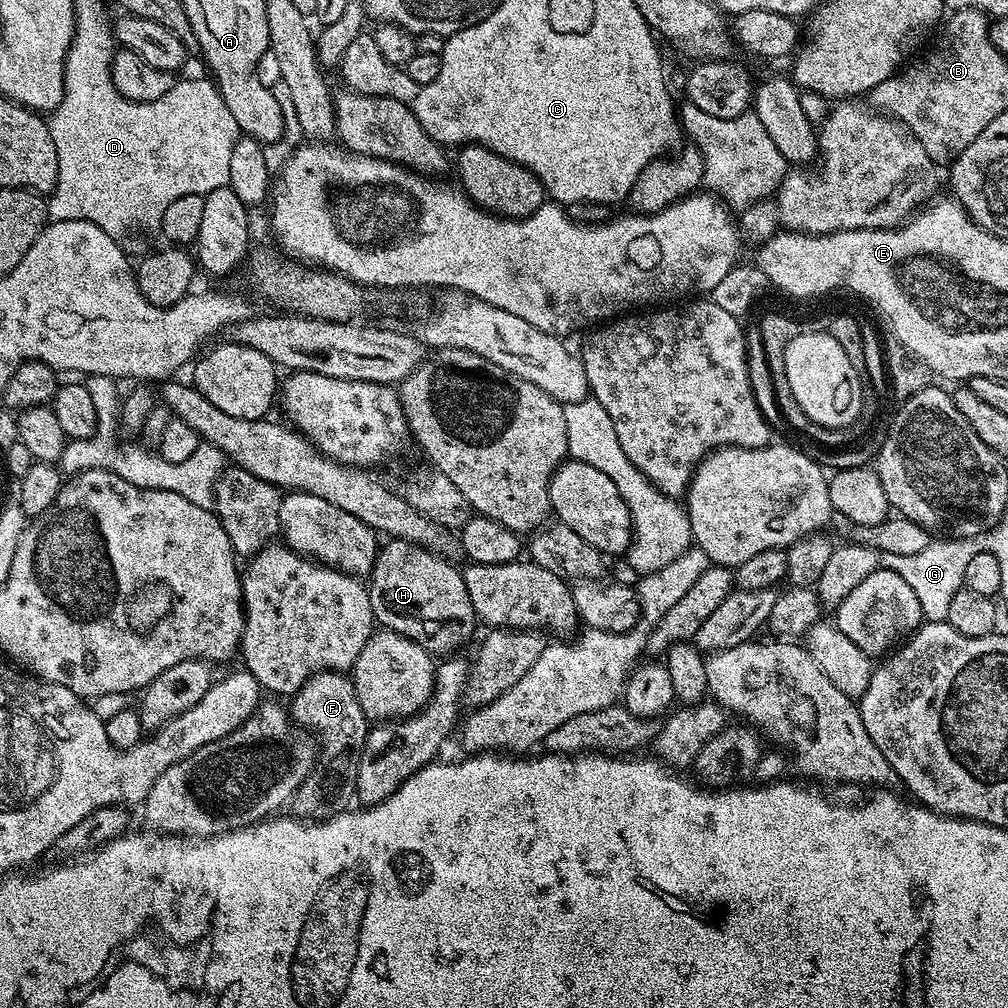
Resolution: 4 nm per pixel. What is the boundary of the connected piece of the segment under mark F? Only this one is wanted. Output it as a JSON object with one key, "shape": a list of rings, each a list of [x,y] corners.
{"shape":[[[319,672],[310,677],[296,691],[296,695],[291,697],[290,715],[301,729],[315,734],[322,745],[322,755],[319,757],[316,767],[302,782],[302,786],[290,801],[290,808],[293,808],[291,811],[297,817],[307,818],[312,822],[327,820],[329,816],[345,811],[351,805],[348,803],[353,803],[356,795],[356,775],[358,774],[358,762],[360,761],[360,747],[364,745],[368,737],[370,721],[364,715],[362,706],[358,702],[358,694],[352,685],[351,675],[343,672]]]}

